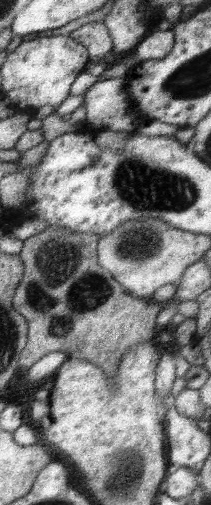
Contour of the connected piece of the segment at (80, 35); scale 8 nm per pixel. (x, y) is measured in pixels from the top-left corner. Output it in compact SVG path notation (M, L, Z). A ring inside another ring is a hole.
M104 22L84 24L84 26L76 28L76 30L72 30L70 38L80 42L88 50L90 58L108 54L112 50L112 38L110 38L110 32L108 32Z

